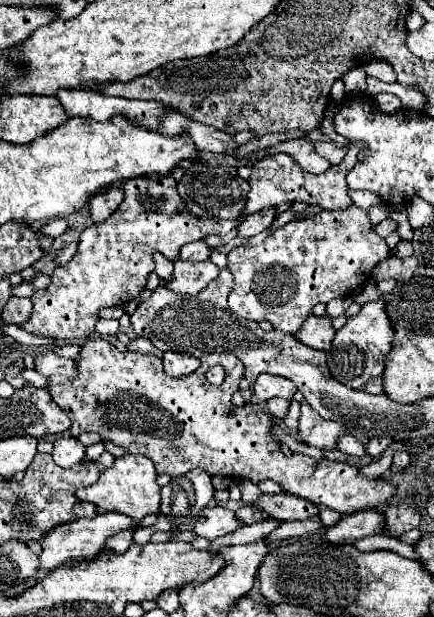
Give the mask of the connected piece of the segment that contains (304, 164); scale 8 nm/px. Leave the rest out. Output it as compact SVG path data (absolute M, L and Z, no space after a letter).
M296 139L296 141L286 141L286 143L278 143L276 147L268 147L264 149L262 153L258 153L258 157L264 157L266 153L272 153L272 151L284 151L292 157L298 157L298 163L302 169L310 171L310 173L324 173L328 171L330 163L320 157L316 151L314 151L314 145L306 139Z

